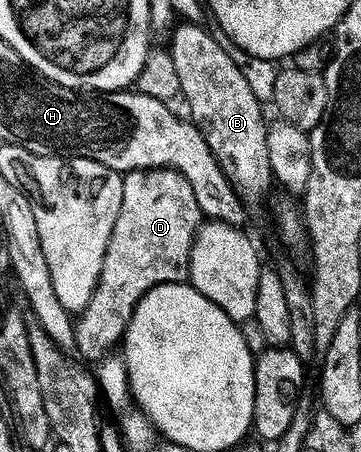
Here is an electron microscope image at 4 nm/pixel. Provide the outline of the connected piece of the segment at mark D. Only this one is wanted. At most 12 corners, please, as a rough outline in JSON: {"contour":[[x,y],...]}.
{"contour":[[174,170],[125,176],[76,351],[100,362],[139,302],[190,279],[203,224]]}

